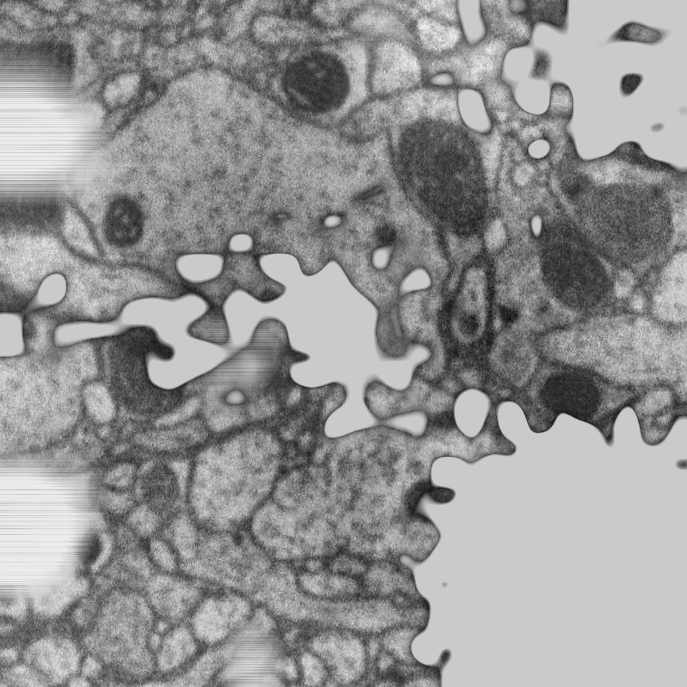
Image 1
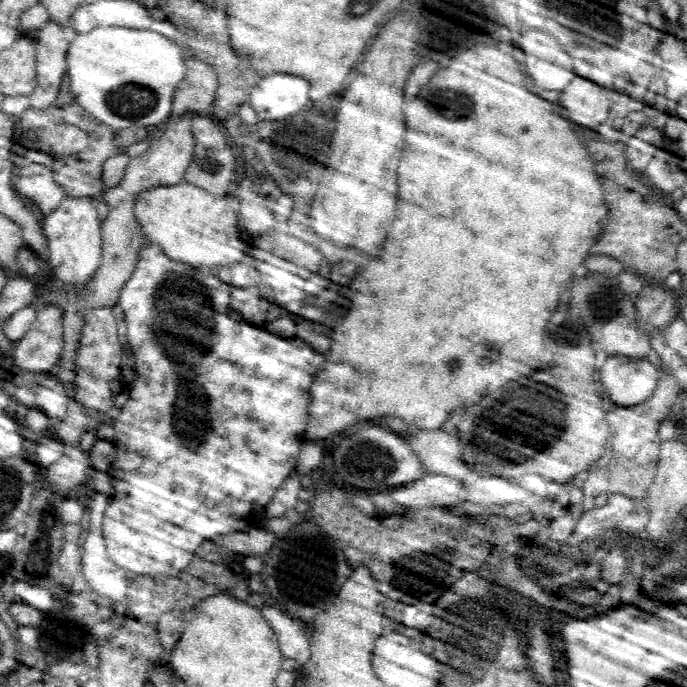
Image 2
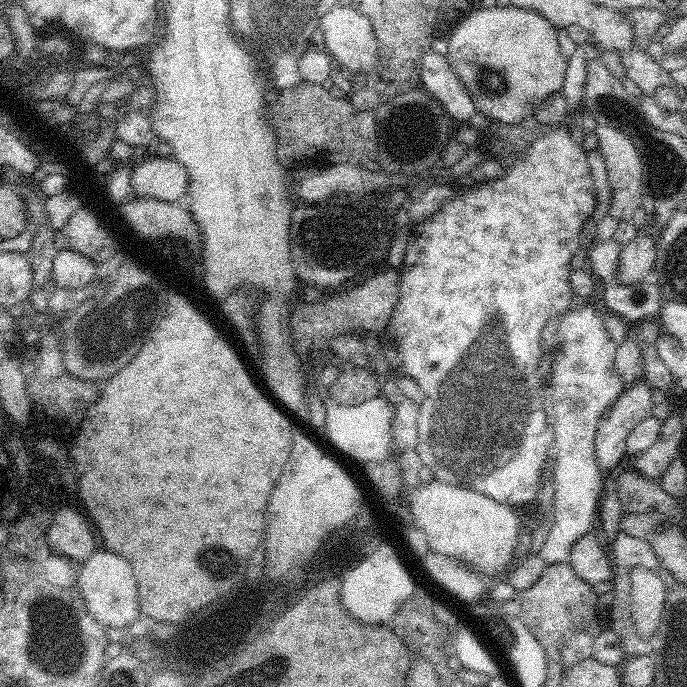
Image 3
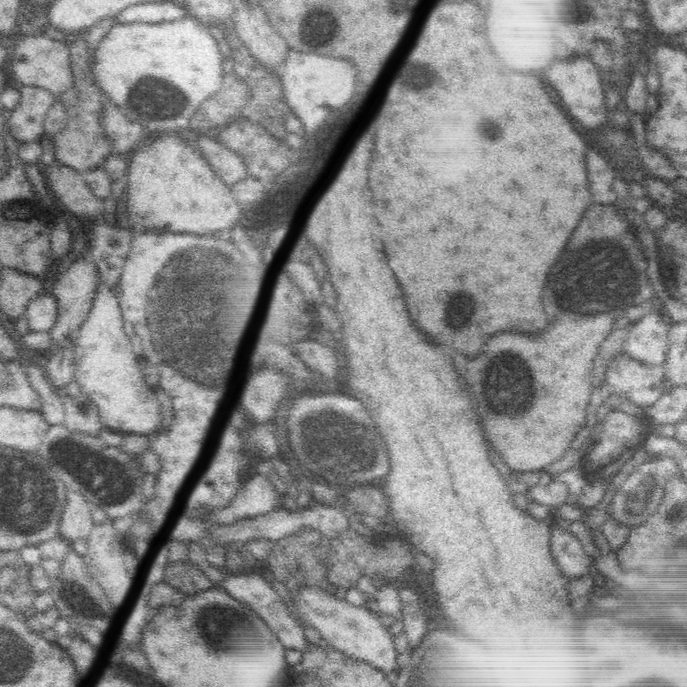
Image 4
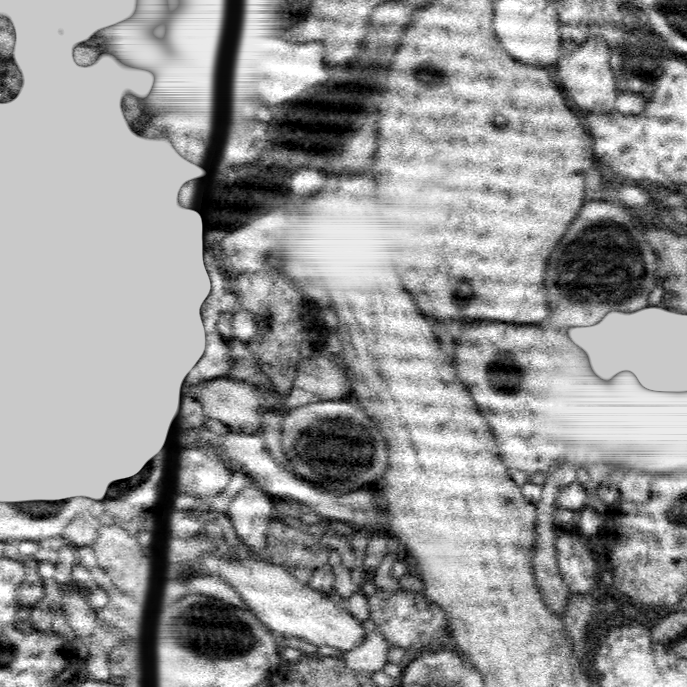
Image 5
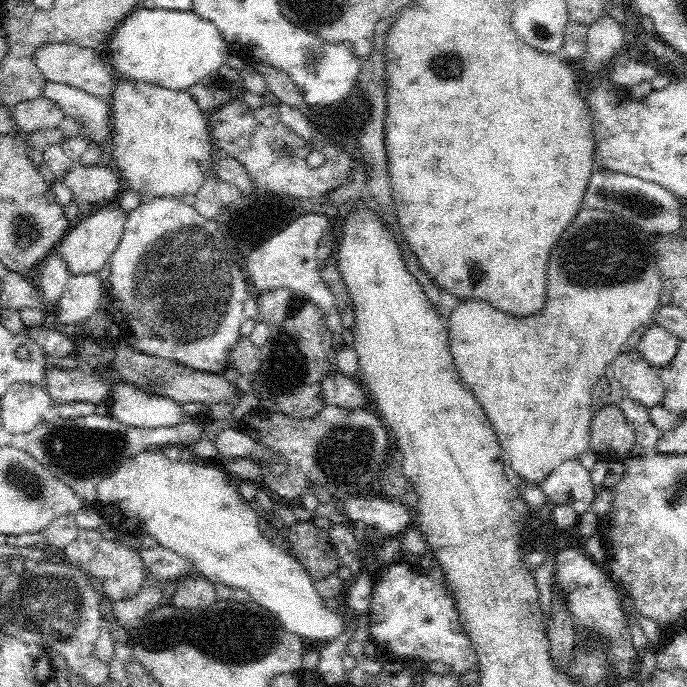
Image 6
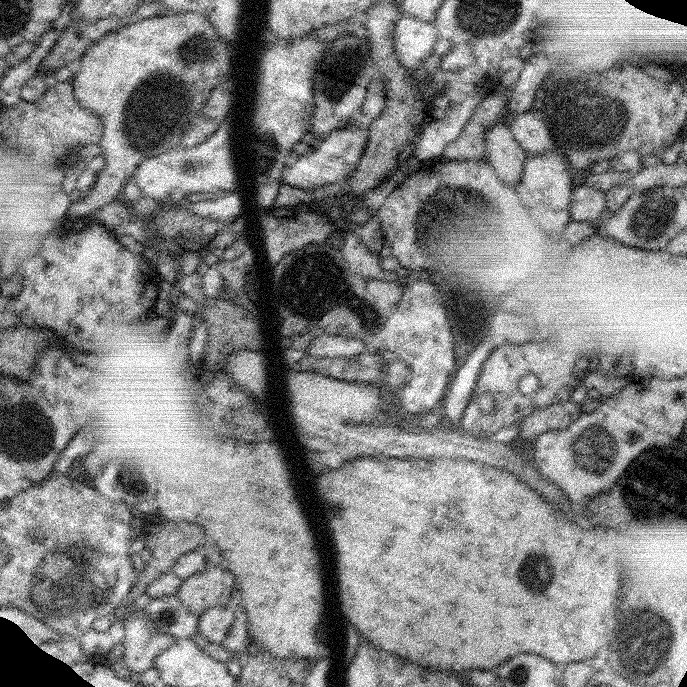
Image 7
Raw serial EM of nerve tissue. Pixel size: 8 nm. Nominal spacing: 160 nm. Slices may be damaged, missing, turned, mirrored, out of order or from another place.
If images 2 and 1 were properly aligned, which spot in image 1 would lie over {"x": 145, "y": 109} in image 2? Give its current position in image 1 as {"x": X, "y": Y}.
{"x": 98, "y": 528}

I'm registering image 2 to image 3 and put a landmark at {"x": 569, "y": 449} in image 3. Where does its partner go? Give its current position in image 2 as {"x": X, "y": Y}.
{"x": 92, "y": 291}

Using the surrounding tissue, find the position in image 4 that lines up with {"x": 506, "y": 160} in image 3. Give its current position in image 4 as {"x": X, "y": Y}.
{"x": 194, "y": 550}

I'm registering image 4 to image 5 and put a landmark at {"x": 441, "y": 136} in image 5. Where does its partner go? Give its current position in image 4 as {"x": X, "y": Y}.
{"x": 434, "y": 128}

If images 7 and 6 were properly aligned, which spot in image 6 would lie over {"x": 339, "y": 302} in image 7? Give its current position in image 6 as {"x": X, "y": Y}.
{"x": 295, "y": 346}

